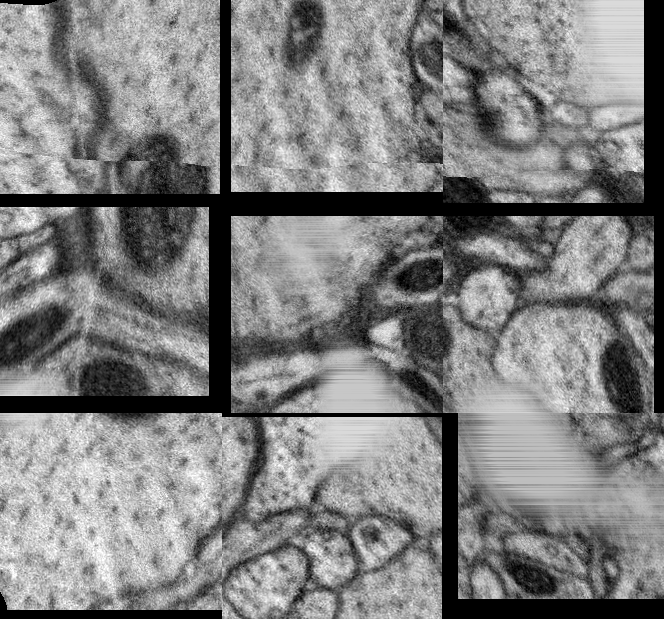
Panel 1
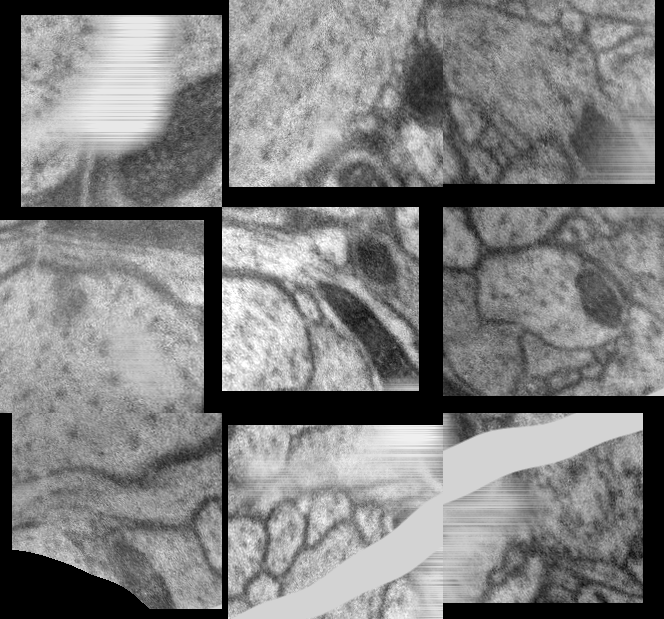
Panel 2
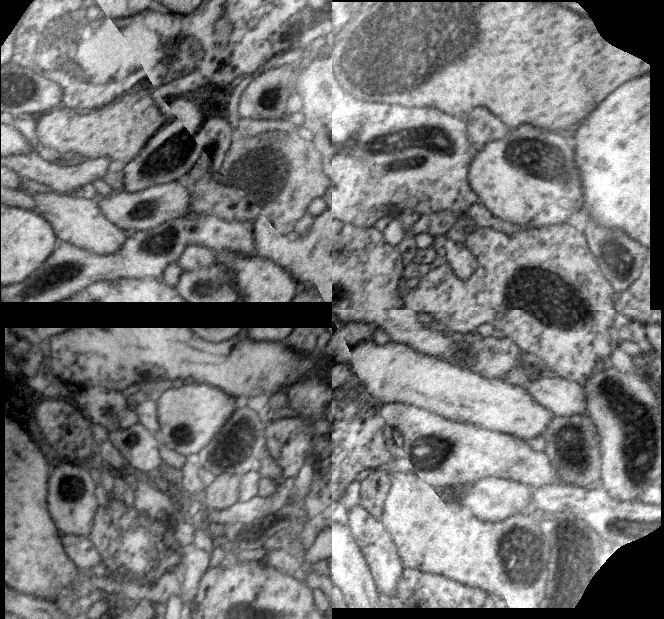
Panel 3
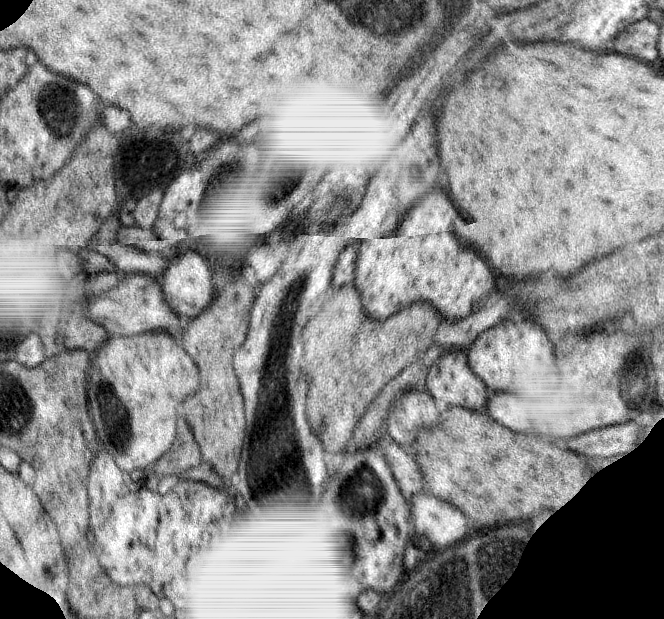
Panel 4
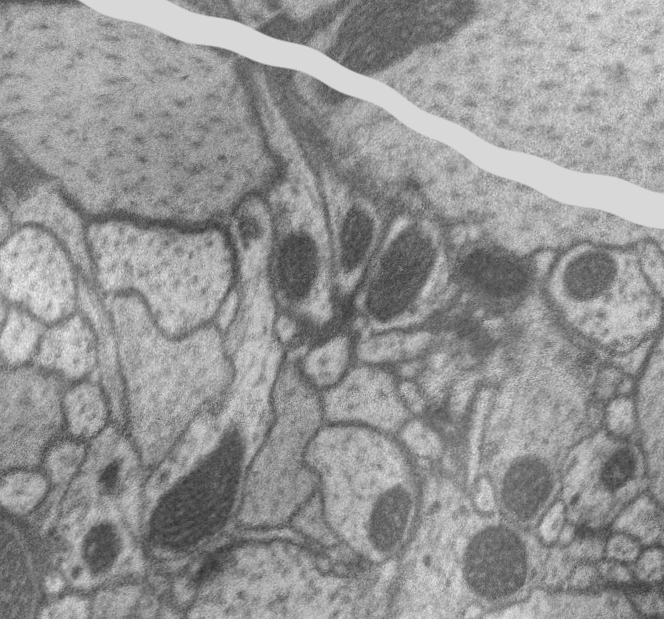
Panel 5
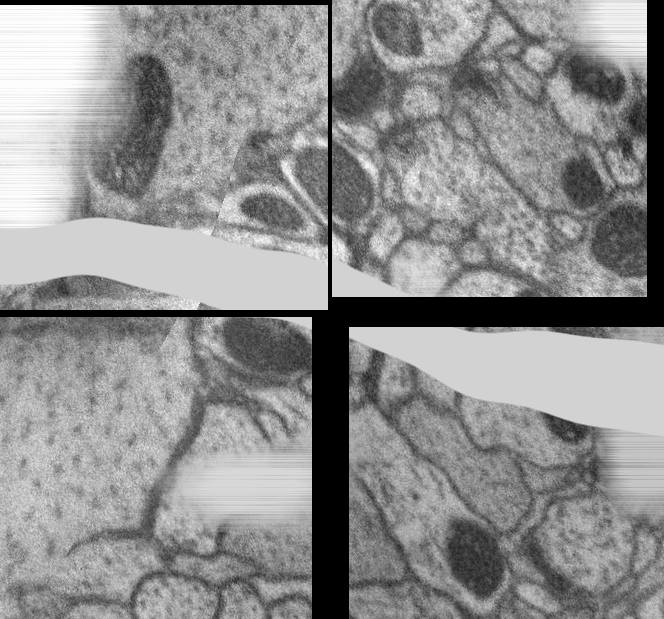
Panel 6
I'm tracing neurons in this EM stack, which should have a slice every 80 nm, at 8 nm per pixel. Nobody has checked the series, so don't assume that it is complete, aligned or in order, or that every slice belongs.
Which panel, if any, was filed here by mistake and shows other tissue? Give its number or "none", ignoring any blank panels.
3

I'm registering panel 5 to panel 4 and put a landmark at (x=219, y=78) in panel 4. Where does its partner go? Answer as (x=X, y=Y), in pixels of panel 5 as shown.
(x=475, y=188)

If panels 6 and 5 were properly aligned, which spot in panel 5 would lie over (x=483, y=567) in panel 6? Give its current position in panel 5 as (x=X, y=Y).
(x=181, y=528)

